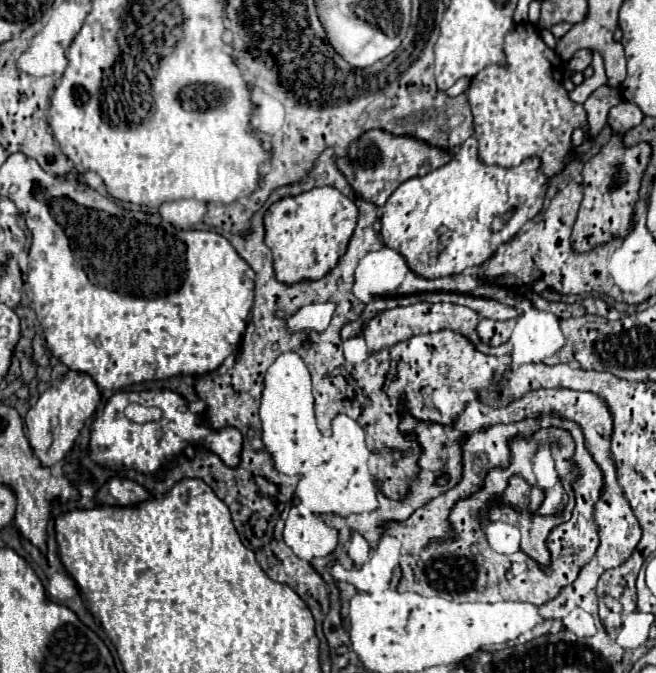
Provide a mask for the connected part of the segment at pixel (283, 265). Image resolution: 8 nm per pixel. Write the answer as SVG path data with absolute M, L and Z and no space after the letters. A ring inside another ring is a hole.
M332 186L312 188L298 196L286 196L274 202L264 214L264 242L274 256L276 280L298 284L304 280L324 278L346 254L356 220L358 206Z

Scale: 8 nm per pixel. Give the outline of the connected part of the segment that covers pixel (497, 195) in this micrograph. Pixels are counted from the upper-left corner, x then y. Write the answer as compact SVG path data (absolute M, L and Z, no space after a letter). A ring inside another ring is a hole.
M474 136L466 138L466 142L460 146L460 152L454 154L454 158L428 172L426 176L414 176L406 182L402 182L394 194L384 204L384 216L382 222L382 242L400 252L414 274L424 278L442 278L460 274L464 268L480 266L486 258L490 258L496 248L504 242L508 242L528 220L532 220L540 210L544 202L546 192L546 176L540 172L540 160L524 160L524 164L516 168L500 168L500 166L488 166L478 158L478 142ZM514 208L514 216L506 222L500 232L492 232L490 224L496 216L508 212Z

